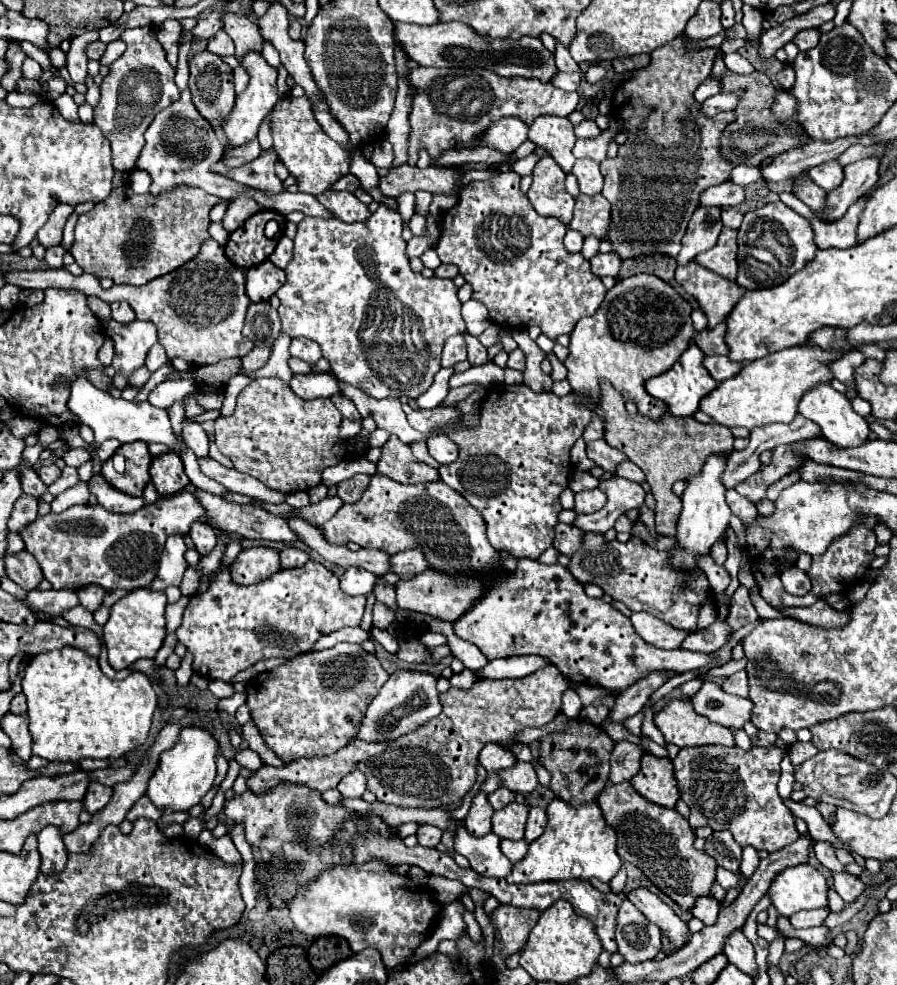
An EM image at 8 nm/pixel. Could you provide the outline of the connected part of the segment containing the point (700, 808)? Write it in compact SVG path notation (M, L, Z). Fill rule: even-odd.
M724 745L680 749L672 759L672 765L680 799L690 807L690 827L710 827L714 831L726 829L742 847L750 845L768 853L794 843L800 837L794 825L794 815L776 791L782 755L784 751L776 745L752 747L750 751Z

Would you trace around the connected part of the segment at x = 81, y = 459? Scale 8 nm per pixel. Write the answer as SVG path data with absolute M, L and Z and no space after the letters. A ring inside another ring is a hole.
M68 449L64 453L64 463L70 465L70 467L80 467L82 463L86 463L90 459L90 455L84 451L84 449Z

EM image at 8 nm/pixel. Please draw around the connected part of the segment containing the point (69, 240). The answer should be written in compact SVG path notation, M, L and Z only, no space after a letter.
M77 213L71 214L65 224L61 245L66 250L69 250L74 243L74 228L78 220L78 217L79 215Z

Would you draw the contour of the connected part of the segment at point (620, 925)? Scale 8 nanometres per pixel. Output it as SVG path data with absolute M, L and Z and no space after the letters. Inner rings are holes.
M624 899L616 917L616 943L624 961L642 963L660 951L660 929Z

